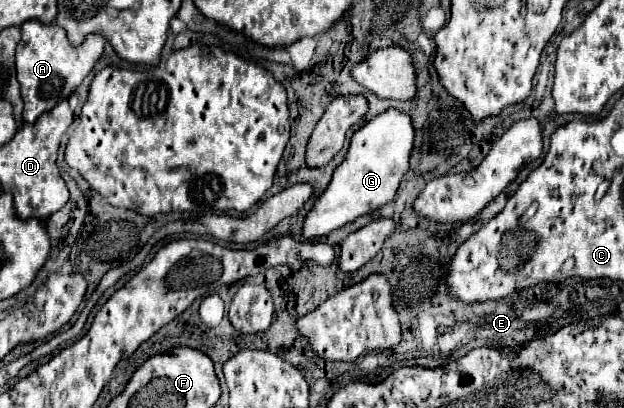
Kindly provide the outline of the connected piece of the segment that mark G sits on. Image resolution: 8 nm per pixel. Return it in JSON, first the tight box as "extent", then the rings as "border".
{"extent":[303,109,413,237],"border":[[[387,109],[373,117],[351,135],[351,145],[345,159],[337,165],[331,183],[313,203],[311,211],[303,221],[303,237],[325,237],[331,231],[367,215],[381,205],[395,199],[397,187],[405,171],[409,169],[409,157],[413,149],[413,125],[407,113]]]}

